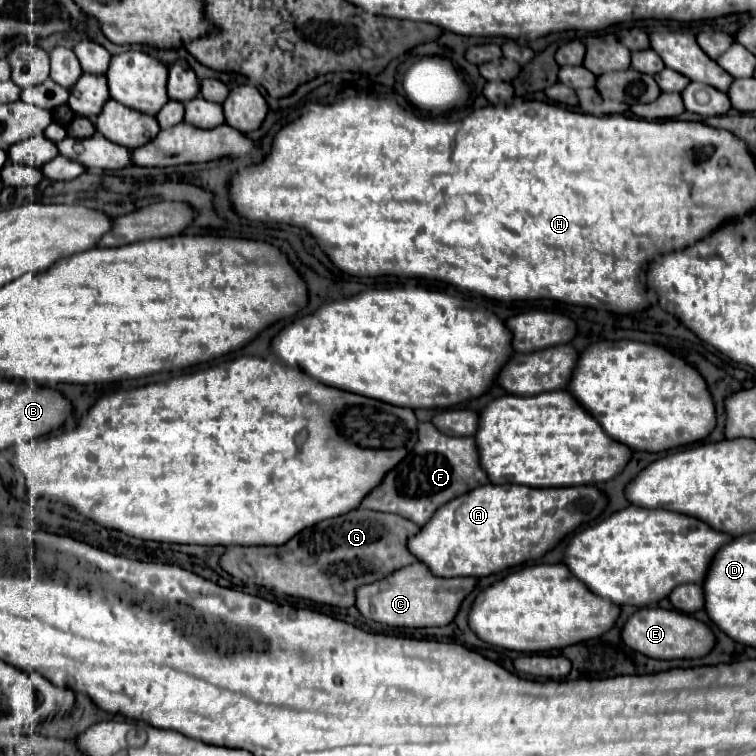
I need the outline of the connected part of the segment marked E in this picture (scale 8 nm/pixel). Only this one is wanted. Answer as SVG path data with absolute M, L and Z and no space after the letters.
M644 608L638 610L624 626L622 640L636 652L642 652L644 656L658 658L658 660L676 660L676 658L704 658L716 644L716 636L712 630L678 610L666 610L666 608Z

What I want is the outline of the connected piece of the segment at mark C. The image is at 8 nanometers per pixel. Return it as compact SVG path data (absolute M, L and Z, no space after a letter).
M416 562L400 572L394 572L388 580L378 580L376 584L366 584L360 588L356 606L366 618L388 626L448 626L456 618L464 598L474 590L476 582L476 578L440 578L438 588L438 576L434 576L426 564Z

